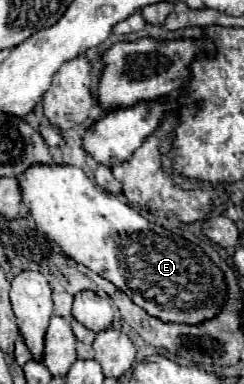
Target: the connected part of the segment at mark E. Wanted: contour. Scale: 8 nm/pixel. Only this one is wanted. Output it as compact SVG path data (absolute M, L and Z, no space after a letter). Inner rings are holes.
M31 166L19 178L23 202L27 204L39 230L61 246L61 250L73 258L77 264L87 266L97 272L121 292L125 292L137 306L141 306L149 316L167 320L171 324L203 324L223 312L227 282L223 270L193 242L171 234L159 224L143 218L131 204L123 204L115 194L99 190L87 174L77 166Z

